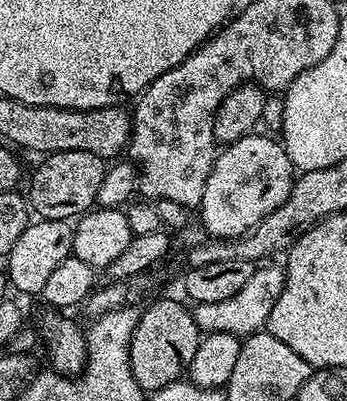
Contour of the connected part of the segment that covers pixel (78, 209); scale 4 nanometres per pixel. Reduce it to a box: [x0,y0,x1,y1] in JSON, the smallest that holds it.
[26,152,106,220]

